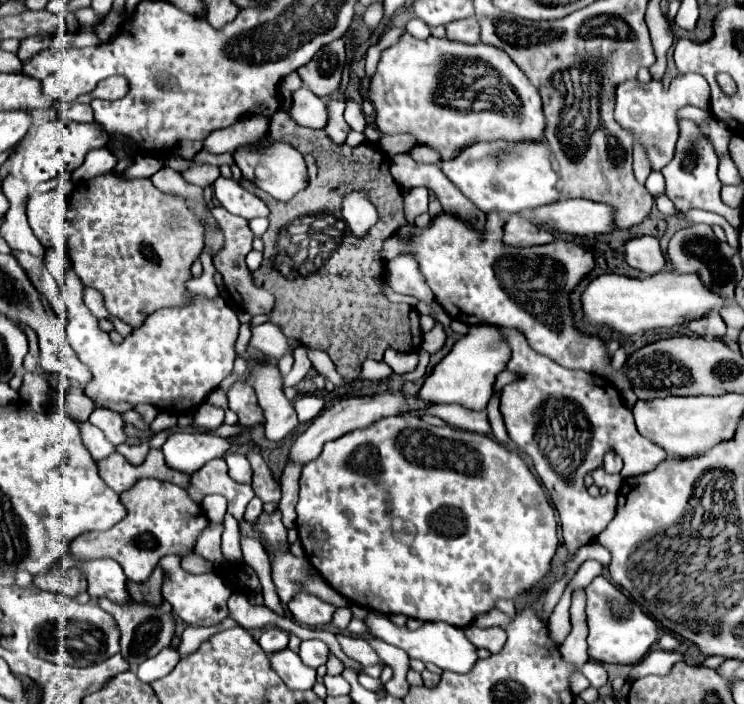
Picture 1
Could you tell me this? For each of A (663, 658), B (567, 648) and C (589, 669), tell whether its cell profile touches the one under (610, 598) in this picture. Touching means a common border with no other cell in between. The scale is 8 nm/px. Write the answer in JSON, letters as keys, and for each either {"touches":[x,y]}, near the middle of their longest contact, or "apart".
{"A":{"touches":[644,656]},"B":{"touches":[586,624]},"C":{"touches":[595,660]}}

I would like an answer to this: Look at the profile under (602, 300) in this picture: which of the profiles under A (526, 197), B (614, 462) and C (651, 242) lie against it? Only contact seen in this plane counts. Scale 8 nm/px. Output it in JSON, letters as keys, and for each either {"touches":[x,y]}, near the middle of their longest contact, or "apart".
{"A":"apart","B":"apart","C":{"touches":[653,273]}}

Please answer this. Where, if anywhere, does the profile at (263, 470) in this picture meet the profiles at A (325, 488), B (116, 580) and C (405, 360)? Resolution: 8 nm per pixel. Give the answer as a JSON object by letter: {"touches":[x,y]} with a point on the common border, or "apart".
{"A":"apart","B":"apart","C":"apart"}

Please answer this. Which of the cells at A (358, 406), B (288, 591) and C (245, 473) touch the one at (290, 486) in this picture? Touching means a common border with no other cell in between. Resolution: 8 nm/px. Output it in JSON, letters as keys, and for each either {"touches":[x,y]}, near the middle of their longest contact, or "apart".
{"A":{"touches":[295,464]},"B":{"touches":[281,520]},"C":"apart"}

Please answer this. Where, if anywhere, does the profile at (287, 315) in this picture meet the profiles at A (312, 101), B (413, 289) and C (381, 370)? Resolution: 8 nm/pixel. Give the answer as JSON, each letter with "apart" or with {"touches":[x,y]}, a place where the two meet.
{"A":{"touches":[301,125]},"B":{"touches":[384,270]},"C":{"touches":[362,364]}}

